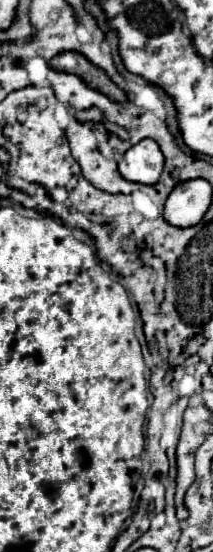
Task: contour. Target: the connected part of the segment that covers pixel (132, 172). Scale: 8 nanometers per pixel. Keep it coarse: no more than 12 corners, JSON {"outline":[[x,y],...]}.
{"outline":[[155,140],[131,146],[119,172],[125,180],[155,184],[163,154]]}

